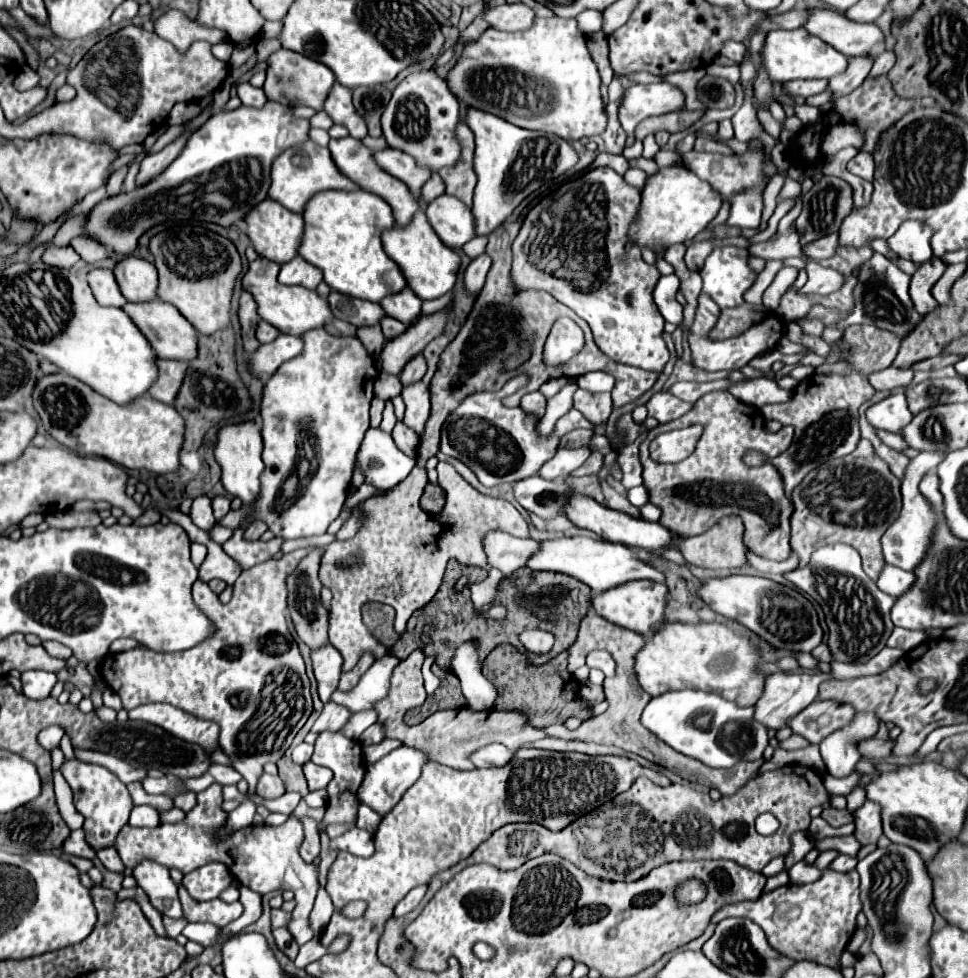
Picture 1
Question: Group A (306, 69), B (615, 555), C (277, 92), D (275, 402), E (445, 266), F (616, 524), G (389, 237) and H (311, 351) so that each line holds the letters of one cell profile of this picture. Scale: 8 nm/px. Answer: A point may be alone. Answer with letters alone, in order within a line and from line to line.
A C
B
D H
E G
F

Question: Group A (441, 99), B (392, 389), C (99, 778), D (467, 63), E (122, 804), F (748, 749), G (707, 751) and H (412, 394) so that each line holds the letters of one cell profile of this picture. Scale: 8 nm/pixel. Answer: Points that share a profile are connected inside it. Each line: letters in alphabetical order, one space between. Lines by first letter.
A
B
C E
D
F G
H

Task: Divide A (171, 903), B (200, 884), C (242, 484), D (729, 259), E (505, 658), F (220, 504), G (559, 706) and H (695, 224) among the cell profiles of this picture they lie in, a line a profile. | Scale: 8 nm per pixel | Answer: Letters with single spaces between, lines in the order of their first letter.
A
B
C
D
E G
F
H

